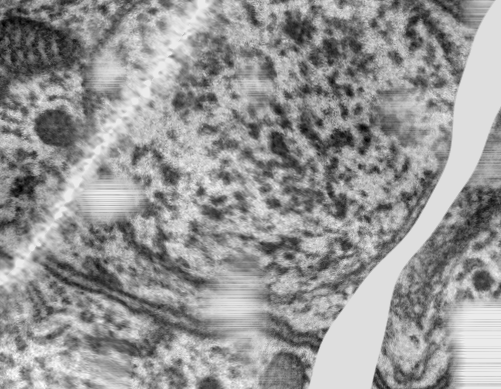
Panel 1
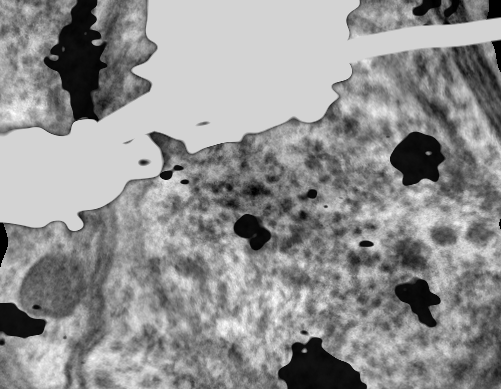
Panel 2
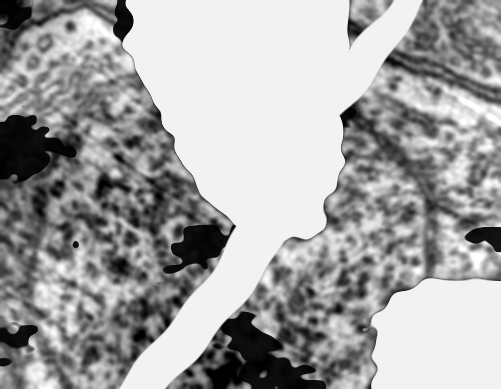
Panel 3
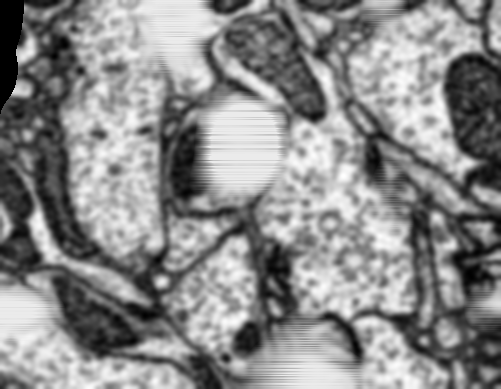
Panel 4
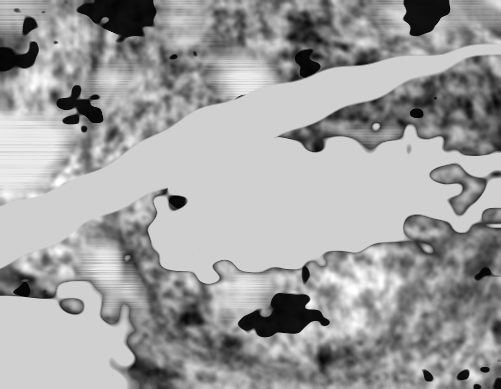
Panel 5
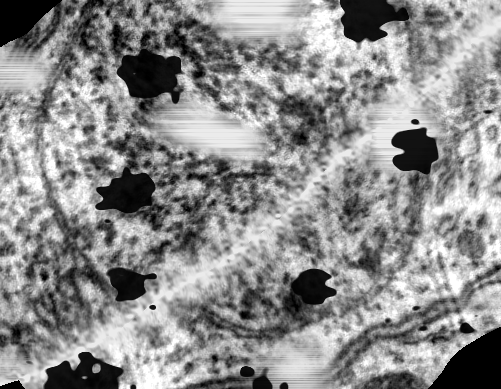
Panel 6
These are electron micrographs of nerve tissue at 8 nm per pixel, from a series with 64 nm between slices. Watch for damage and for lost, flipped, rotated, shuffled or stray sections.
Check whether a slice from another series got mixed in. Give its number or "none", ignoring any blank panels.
4

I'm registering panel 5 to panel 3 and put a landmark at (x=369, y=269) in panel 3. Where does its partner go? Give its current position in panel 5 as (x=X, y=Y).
(x=150, y=78)

